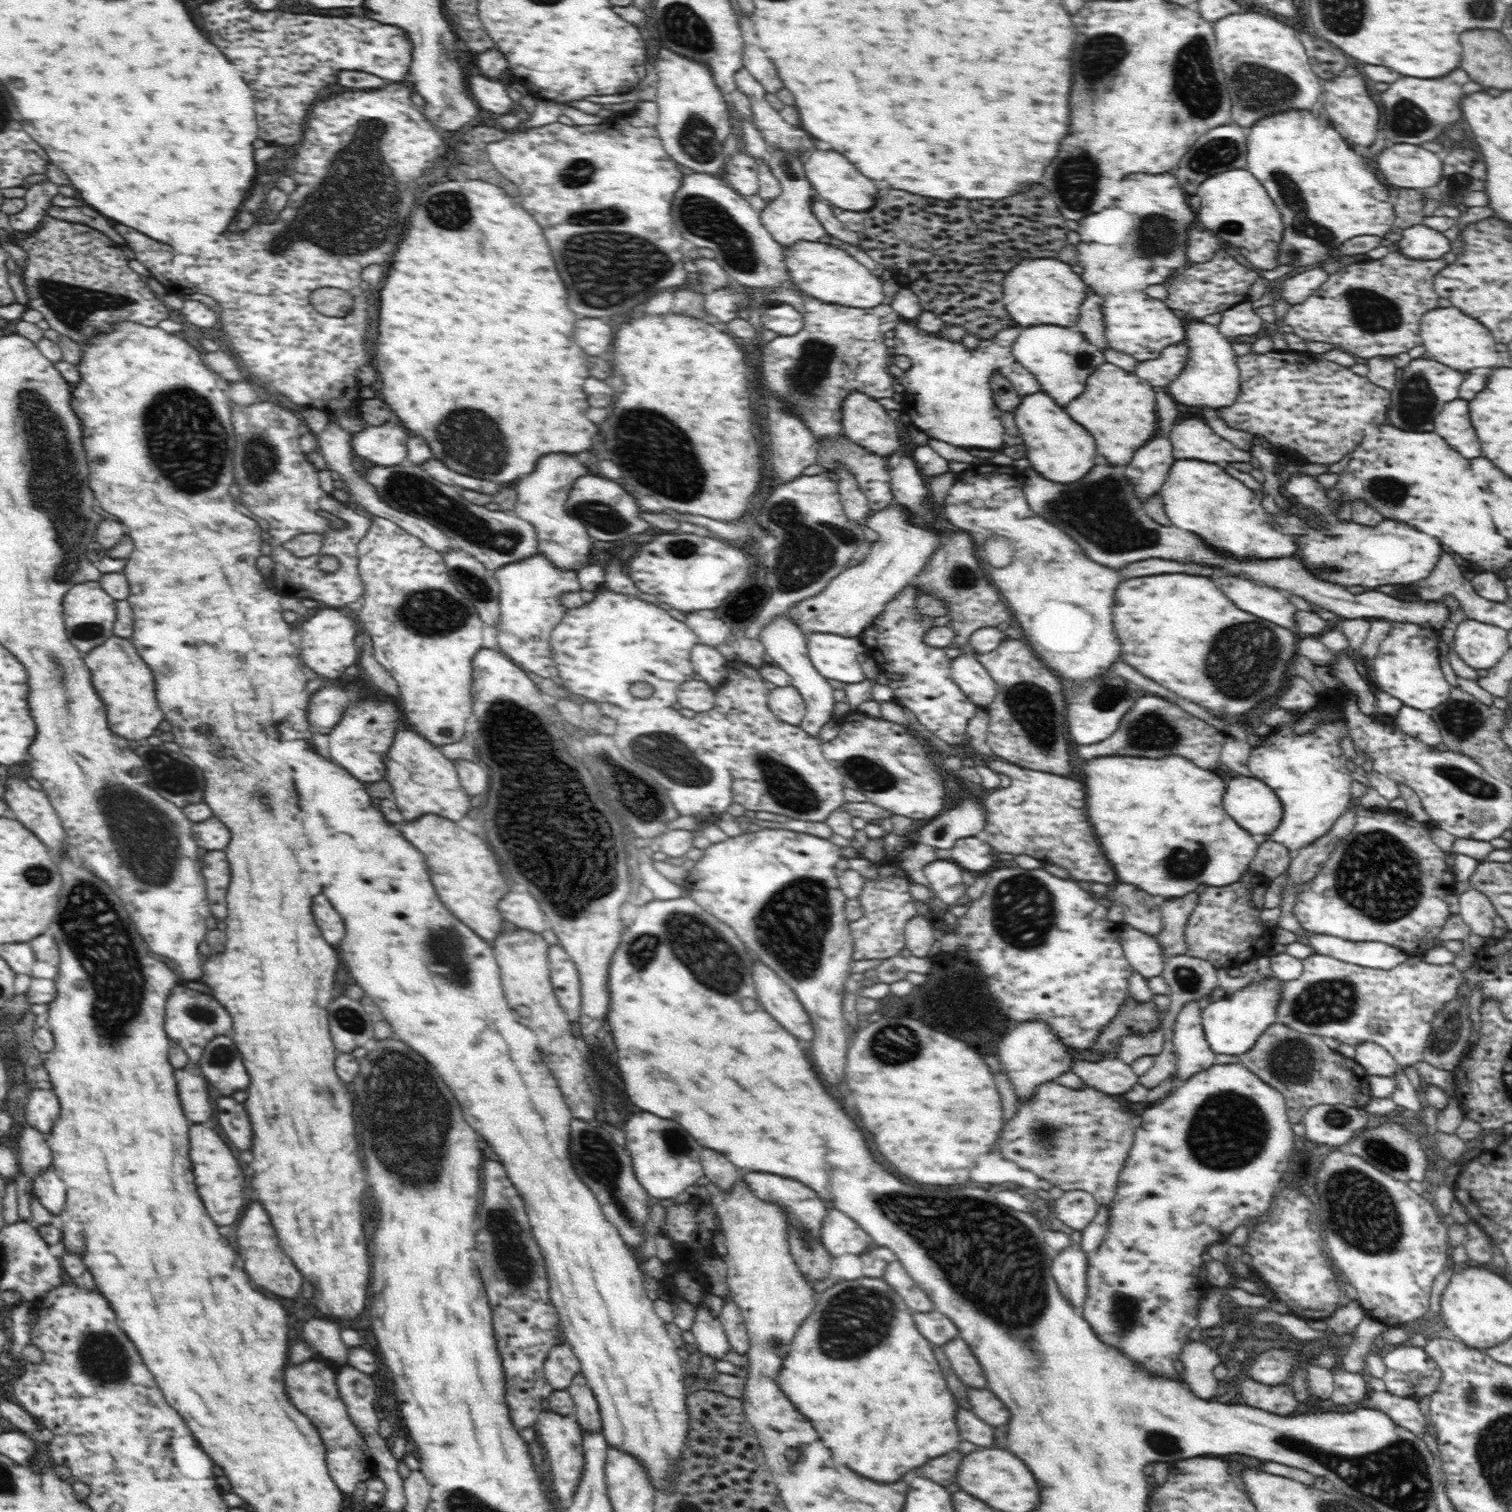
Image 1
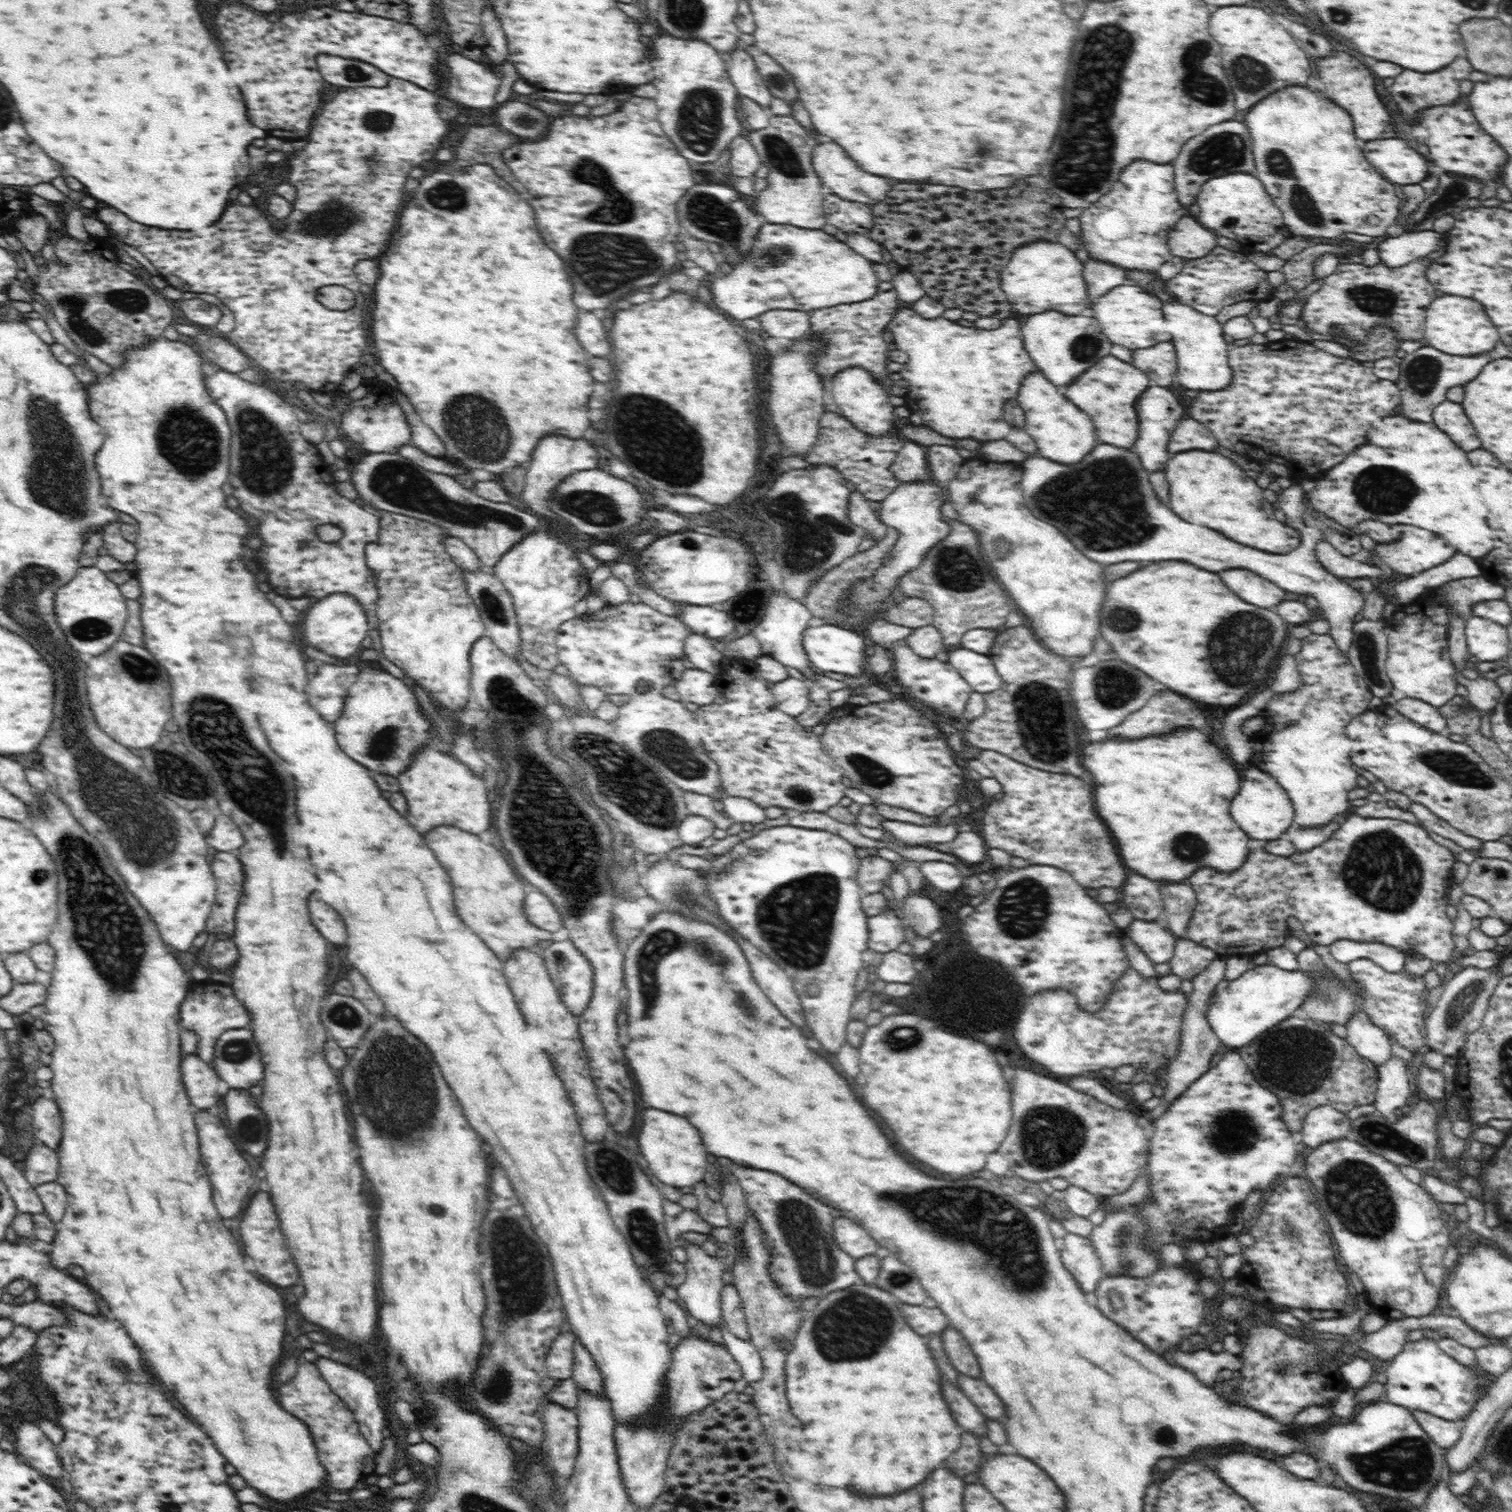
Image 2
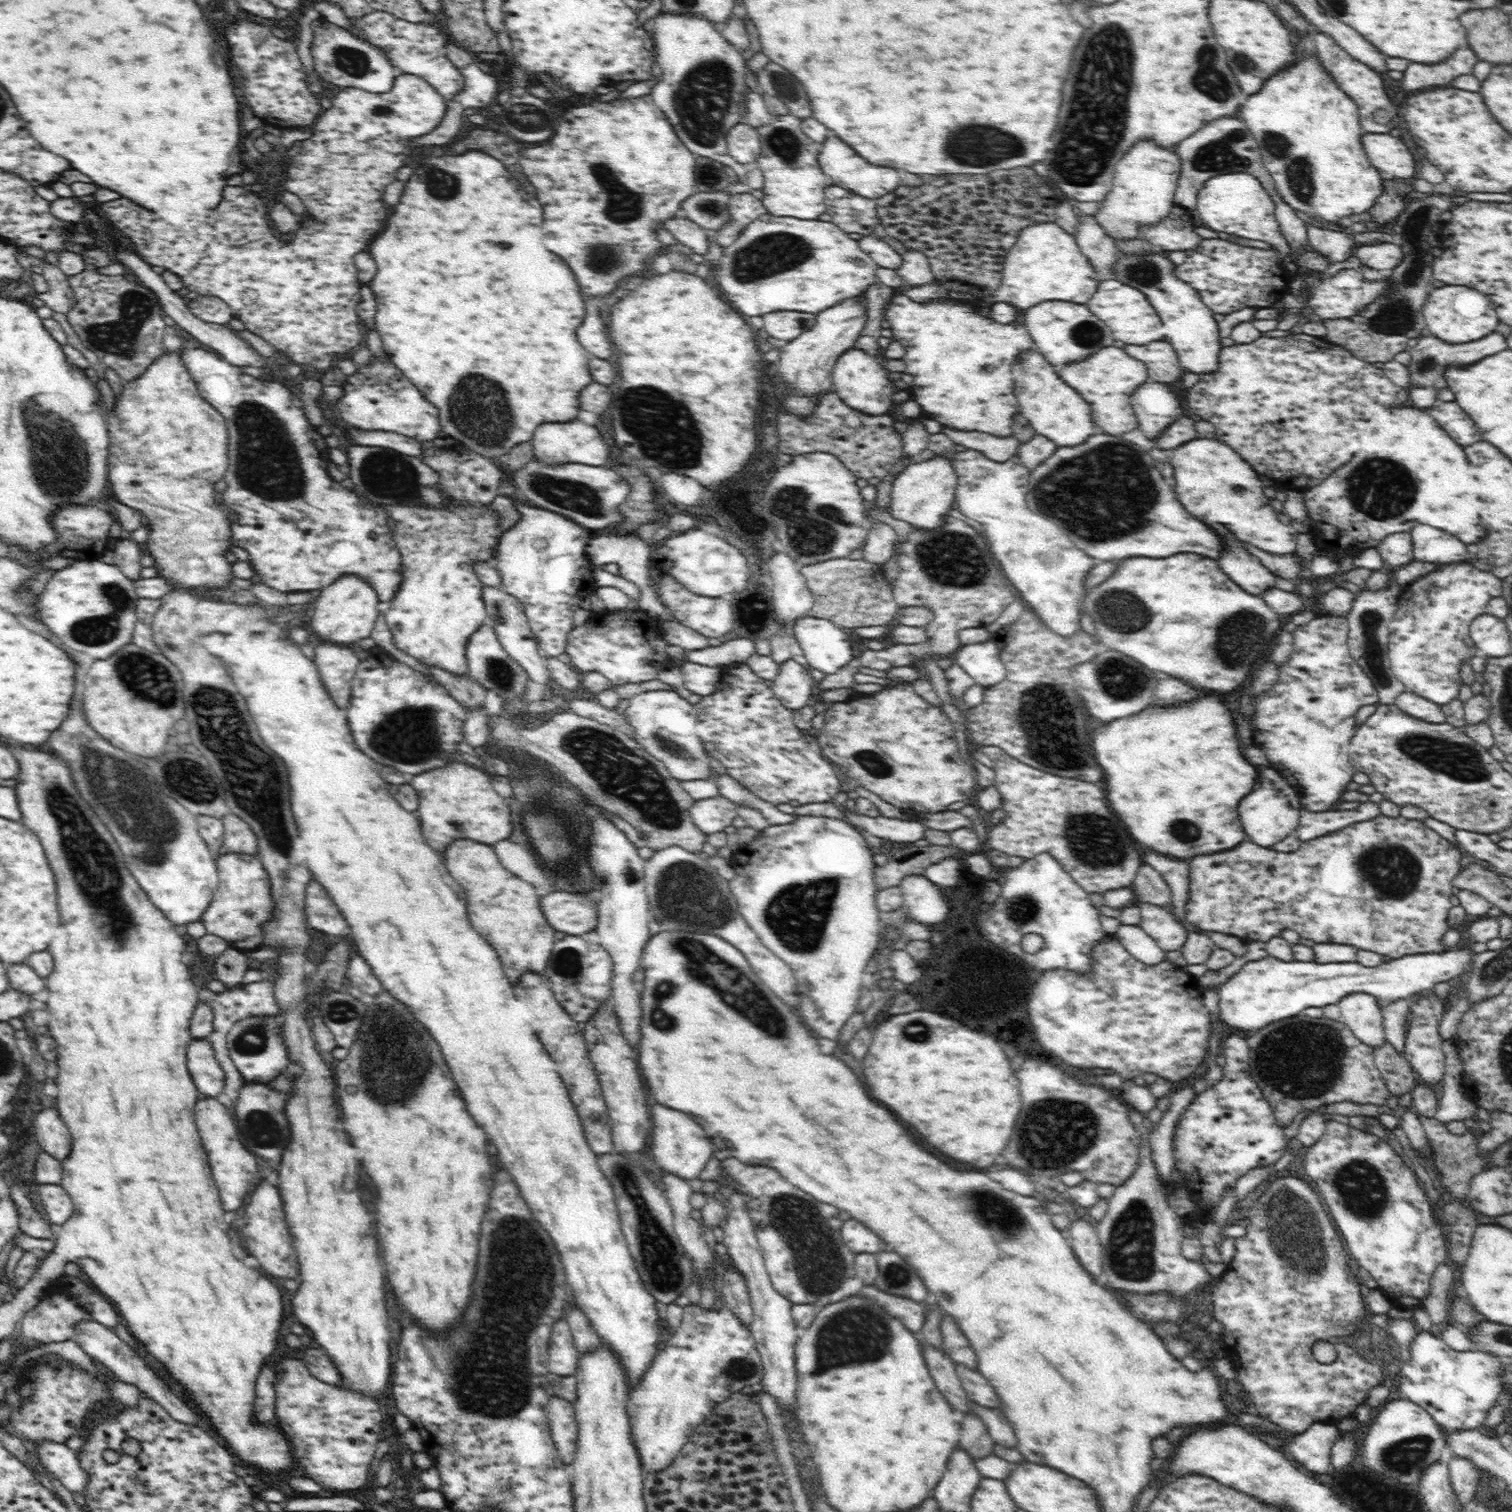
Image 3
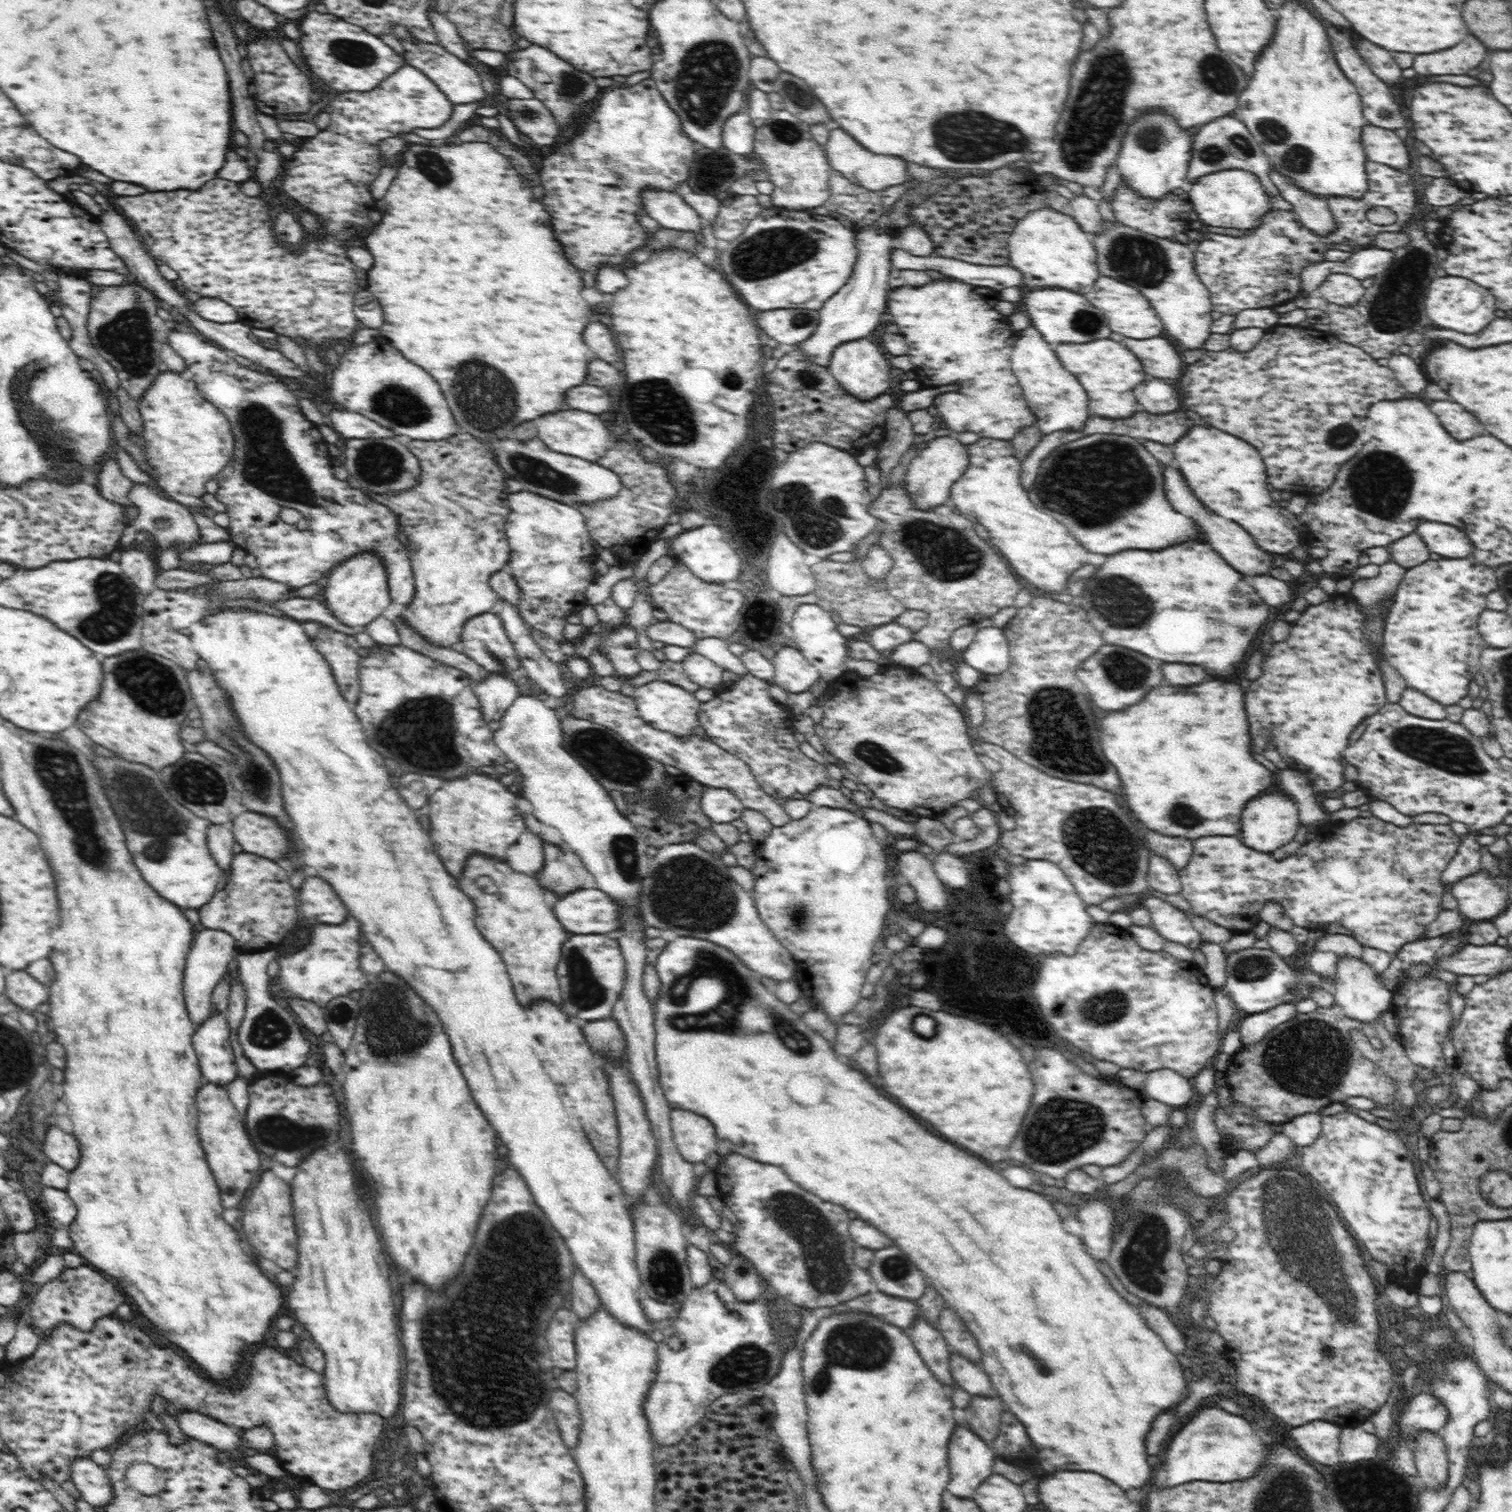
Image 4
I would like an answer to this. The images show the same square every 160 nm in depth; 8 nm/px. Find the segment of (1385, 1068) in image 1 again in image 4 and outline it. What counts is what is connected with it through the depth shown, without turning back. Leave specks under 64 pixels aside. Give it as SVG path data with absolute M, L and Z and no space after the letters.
M1342 955L1338 959L1336 993L1333 996L1347 1017L1361 1023L1374 1024L1384 1011L1393 1007L1395 992L1386 989L1376 974L1377 972L1366 965L1361 958Z

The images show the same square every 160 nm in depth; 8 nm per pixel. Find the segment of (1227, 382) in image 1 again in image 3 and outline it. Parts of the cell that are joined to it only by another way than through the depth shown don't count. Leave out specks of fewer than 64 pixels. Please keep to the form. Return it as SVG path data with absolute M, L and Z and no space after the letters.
M1164 251L1145 255L1126 255L1118 252L1117 259L1111 278L1132 285L1147 296L1166 328L1165 340L1168 338L1168 342L1174 347L1184 372L1199 375L1214 372L1219 367L1218 357L1222 348L1217 322L1212 310L1202 301L1200 293L1195 291L1192 285L1176 277L1177 267L1170 262L1168 254Z

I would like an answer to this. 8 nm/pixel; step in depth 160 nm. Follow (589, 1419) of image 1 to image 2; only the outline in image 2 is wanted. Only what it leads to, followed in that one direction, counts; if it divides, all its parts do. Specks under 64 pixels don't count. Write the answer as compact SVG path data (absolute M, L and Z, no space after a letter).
M580 1340L574 1341L573 1346L574 1371L572 1379L578 1390L592 1391L594 1395L601 1397L605 1394L604 1385L600 1376L600 1370L592 1360L590 1351L584 1347Z

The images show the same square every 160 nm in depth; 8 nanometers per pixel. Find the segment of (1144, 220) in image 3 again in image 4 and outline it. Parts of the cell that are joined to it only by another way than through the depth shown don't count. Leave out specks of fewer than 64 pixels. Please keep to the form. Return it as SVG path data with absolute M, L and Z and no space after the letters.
M1148 112L1134 120L1128 126L1126 136L1122 138L1122 148L1118 154L1116 165L1121 173L1122 182L1137 192L1142 200L1162 200L1166 194L1174 190L1191 190L1193 185L1188 181L1190 160L1192 159L1192 146L1194 131L1184 130L1166 116L1164 112Z

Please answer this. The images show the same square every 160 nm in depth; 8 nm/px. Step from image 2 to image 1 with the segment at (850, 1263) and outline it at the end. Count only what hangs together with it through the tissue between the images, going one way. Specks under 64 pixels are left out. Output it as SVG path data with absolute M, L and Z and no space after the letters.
M740 1171L740 1177L751 1189L754 1196L760 1197L760 1200L772 1201L774 1204L784 1206L788 1211L789 1235L788 1242L793 1256L803 1277L816 1284L816 1280L832 1278L830 1273L830 1264L832 1256L826 1251L826 1247L820 1241L822 1235L823 1218L827 1212L824 1207L824 1200L821 1199L809 1186L802 1184L798 1180L788 1177L778 1176L763 1172Z

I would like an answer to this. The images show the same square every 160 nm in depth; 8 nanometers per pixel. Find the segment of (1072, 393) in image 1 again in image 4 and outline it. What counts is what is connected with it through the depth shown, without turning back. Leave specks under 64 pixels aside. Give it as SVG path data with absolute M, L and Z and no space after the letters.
M1042 287L1023 293L1022 304L1026 306L1031 325L1040 331L1044 340L1052 346L1062 343L1087 343L1110 336L1111 330L1100 309L1092 305L1084 292L1068 291L1058 287Z

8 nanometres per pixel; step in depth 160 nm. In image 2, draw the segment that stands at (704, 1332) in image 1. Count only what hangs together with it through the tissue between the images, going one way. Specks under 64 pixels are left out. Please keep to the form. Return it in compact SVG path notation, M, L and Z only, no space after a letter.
M680 1236L674 1242L675 1245L682 1246L687 1252L686 1280L676 1288L679 1302L694 1319L698 1319L710 1327L719 1327L720 1322L723 1321L721 1311L721 1290L724 1288L722 1274L729 1270L732 1262L736 1260L736 1256L734 1254L728 1255L728 1260L714 1258L708 1255L700 1245L690 1243Z

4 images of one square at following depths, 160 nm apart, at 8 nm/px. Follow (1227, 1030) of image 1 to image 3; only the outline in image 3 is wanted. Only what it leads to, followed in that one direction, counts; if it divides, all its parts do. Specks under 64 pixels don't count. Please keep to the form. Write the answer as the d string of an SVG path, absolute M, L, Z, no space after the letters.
M1471 946L1456 948L1439 953L1412 954L1381 962L1375 967L1365 967L1358 962L1332 962L1318 963L1317 961L1284 962L1270 955L1259 959L1250 960L1242 966L1238 973L1230 977L1224 986L1219 989L1219 1016L1222 1022L1226 1022L1230 1028L1246 1034L1264 1028L1267 1024L1295 1017L1302 1014L1305 1008L1318 1006L1322 1008L1327 1004L1337 1004L1350 993L1368 993L1380 1000L1390 1002L1402 1000L1411 994L1423 991L1431 991L1438 982L1446 982L1455 976L1468 972L1474 965L1474 951Z

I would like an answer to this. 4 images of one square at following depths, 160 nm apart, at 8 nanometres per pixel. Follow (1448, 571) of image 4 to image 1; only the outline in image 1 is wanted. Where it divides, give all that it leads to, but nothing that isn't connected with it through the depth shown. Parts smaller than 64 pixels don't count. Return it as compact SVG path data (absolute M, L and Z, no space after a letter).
M1392 623L1392 628L1370 662L1372 684L1377 690L1400 699L1402 704L1421 711L1444 704L1450 696L1452 686L1446 681L1440 659L1438 659L1439 634L1418 624Z

